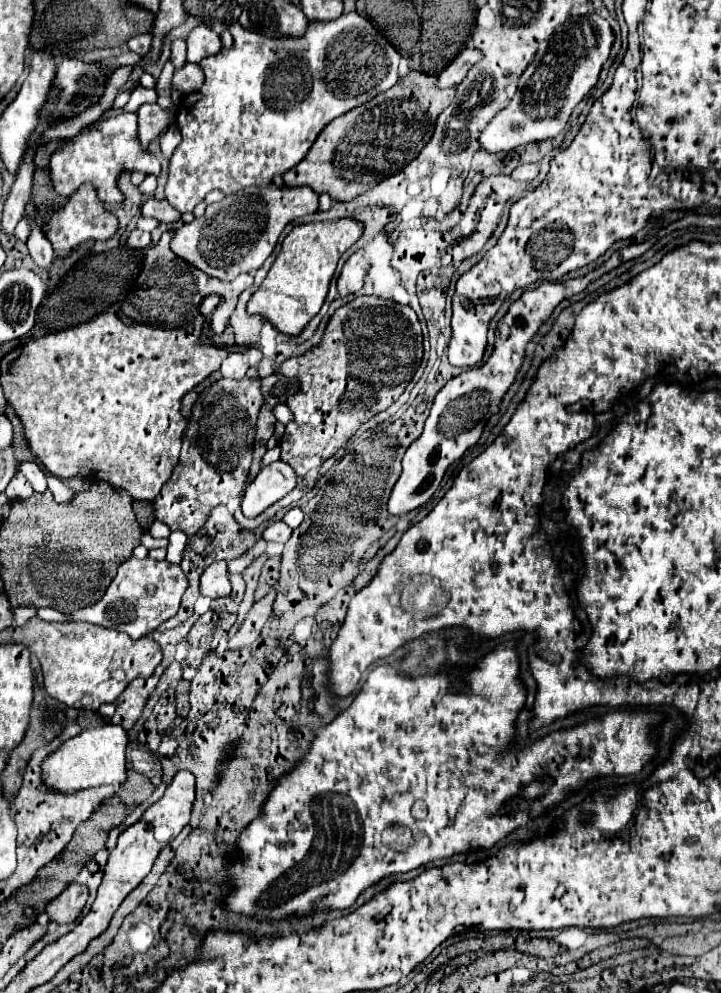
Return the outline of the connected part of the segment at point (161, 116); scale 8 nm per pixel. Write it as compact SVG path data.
M157 103L143 105L137 113L139 113L139 137L141 137L141 144L145 149L148 147L149 141L157 139L173 123L171 113L161 109Z

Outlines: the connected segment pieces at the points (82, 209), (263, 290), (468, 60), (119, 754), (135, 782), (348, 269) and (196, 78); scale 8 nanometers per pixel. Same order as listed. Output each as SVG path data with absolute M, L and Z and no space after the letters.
M83 185L79 187L69 201L65 203L65 207L61 207L57 213L53 215L37 215L37 221L41 225L41 229L45 231L47 239L51 241L55 255L65 257L75 245L87 241L87 239L109 239L115 231L117 231L117 219L105 211L103 203L97 201L97 193L91 185Z
M353 217L295 225L285 237L281 253L277 255L265 281L249 299L247 311L263 315L281 333L287 335L301 333L301 329L319 313L329 291L329 281L335 273L337 261L361 237L361 233L363 223Z
M463 49L437 77L437 87L439 89L447 89L447 87L455 87L459 81L463 81L463 77L467 75L467 71L477 63L481 61L483 53L479 53L477 49Z
M107 723L103 727L81 731L79 735L63 741L41 763L41 781L45 791L57 789L61 791L61 795L65 795L83 791L85 787L121 785L125 781L125 747L127 747L127 731L119 725Z
M127 771L127 781L119 787L119 791L115 795L121 797L125 801L125 805L129 803L129 807L131 807L131 803L135 805L137 801L147 799L153 793L153 789L155 789L153 783L145 775L135 773L135 771Z
M361 251L353 253L345 261L343 271L341 271L339 279L337 279L337 291L339 291L339 295L345 297L345 295L357 293L363 287L363 279L367 275L367 269L369 269L369 263L365 261L363 253Z
M185 63L181 69L175 71L173 79L171 79L171 89L187 95L197 91L203 85L203 71L199 69L197 63Z

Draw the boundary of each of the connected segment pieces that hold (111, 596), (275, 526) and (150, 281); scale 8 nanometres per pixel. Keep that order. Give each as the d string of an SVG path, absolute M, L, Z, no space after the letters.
M131 557L121 563L105 595L95 605L73 611L69 615L69 621L87 621L87 623L103 625L107 629L123 631L131 639L139 639L155 631L163 621L177 615L187 587L189 587L189 581L179 565L169 563L167 559L155 561L149 557L147 559Z
M273 521L273 523L263 531L263 539L265 539L265 541L285 543L289 537L291 537L291 529L289 529L283 521Z
M165 233L157 245L151 245L149 249L145 249L141 273L135 279L129 295L121 303L121 313L139 325L177 329L177 327L181 327L193 319L193 313L199 309L201 301L207 295L217 293L221 297L221 303L213 311L209 325L211 325L211 331L215 335L221 335L231 313L233 313L233 309L235 309L235 305L237 305L237 297L251 285L253 285L253 277L247 273L239 275L231 283L225 283L225 281L209 277L203 271L191 267L187 261L173 255L173 251L169 247L169 235Z

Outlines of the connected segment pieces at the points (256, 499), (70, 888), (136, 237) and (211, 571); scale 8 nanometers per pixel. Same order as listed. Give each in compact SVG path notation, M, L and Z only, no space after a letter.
M275 461L259 471L259 475L247 485L241 499L241 511L245 517L257 517L269 505L283 499L297 485L295 471L283 463Z
M79 883L67 885L65 891L47 905L49 919L55 919L57 923L75 921L77 915L81 913L81 909L83 909L87 897L89 897L87 885L79 885Z
M133 229L125 241L127 249L145 249L147 245L151 245L151 235L139 229Z
M225 561L211 563L201 575L201 595L217 599L217 597L227 597L229 593L231 593L231 583L227 577Z

